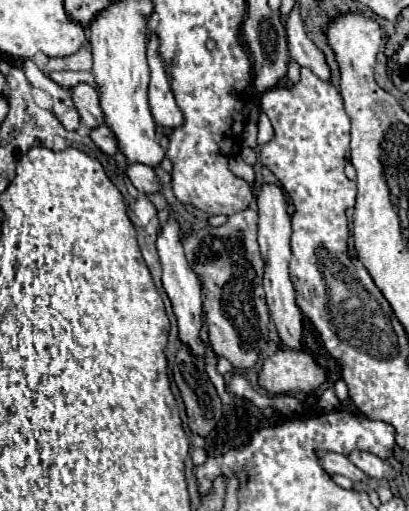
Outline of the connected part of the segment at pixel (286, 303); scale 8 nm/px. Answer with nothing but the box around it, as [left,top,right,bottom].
[257,184,301,350]

